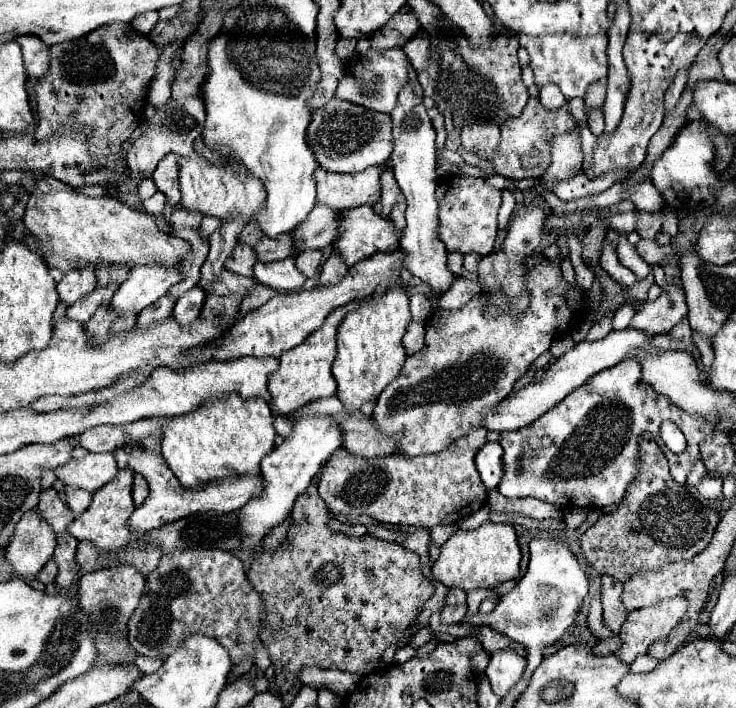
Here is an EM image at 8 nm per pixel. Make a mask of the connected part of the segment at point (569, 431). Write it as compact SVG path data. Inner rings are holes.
M629 355L623 359L619 365L611 369L603 369L603 373L597 373L587 381L587 385L581 385L573 393L569 393L559 405L549 409L543 417L527 425L527 429L519 431L507 431L501 433L501 447L505 451L503 463L505 463L505 475L497 487L497 491L503 497L509 499L525 499L525 497L535 497L545 503L553 503L557 507L573 505L579 509L591 509L599 507L605 509L613 503L619 503L625 497L627 487L631 481L637 477L637 433L649 433L653 441L661 447L665 453L669 467L671 467L671 477L679 483L685 485L685 477L689 473L691 463L699 457L699 443L705 439L709 427L715 431L715 425L719 423L719 417L701 417L701 415L689 415L683 409L675 407L665 395L659 395L651 385L643 383L643 369L641 361L635 355ZM669 419L673 421L687 437L687 449L681 455L671 453L665 443L659 437L659 425ZM529 439L539 439L539 449L537 451L525 451L525 441Z

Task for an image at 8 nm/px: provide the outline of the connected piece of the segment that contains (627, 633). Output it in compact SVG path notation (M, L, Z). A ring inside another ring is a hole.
M683 597L663 599L651 607L631 611L627 615L623 631L619 633L621 649L615 651L615 657L631 665L637 655L647 653L647 647L653 641L667 637L667 633L683 619L685 611L687 601Z

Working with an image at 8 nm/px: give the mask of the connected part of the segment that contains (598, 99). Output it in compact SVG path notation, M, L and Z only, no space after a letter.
M607 79L589 85L589 89L587 89L585 97L583 97L587 109L601 109L601 107L603 107L603 101L605 101L605 87L607 87Z

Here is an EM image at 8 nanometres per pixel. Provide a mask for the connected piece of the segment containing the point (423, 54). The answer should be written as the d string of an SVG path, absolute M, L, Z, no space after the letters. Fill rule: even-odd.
M421 29L421 35L415 35L405 47L403 47L403 53L409 57L411 65L421 71L425 65L427 65L427 57L429 57L429 37L427 33Z

